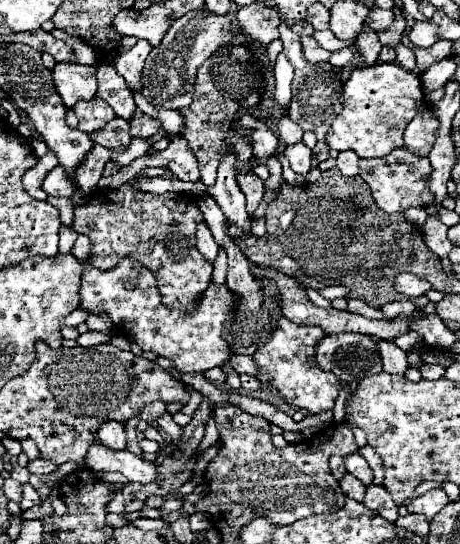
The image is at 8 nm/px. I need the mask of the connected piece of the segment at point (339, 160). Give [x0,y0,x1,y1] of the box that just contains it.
[336,151,360,177]

